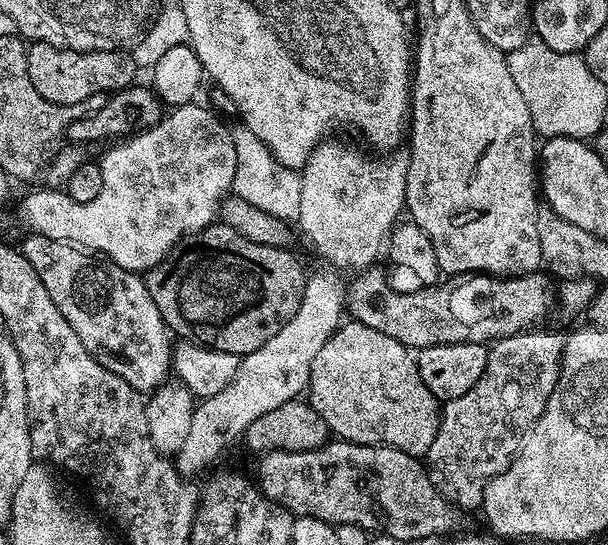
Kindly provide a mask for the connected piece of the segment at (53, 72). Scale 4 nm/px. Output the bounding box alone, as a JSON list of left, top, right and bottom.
[27,41,140,106]

